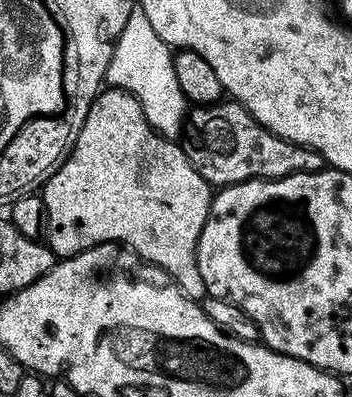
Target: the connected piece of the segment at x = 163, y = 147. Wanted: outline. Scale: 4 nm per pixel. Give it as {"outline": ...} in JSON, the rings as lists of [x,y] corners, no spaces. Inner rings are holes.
{"outline":[[[108,87],[106,90],[100,91],[99,95],[95,97],[95,101],[89,106],[89,114],[77,134],[75,145],[67,153],[66,160],[46,177],[43,186],[41,195],[48,214],[45,243],[55,253],[56,257],[66,258],[68,256],[75,256],[78,252],[84,252],[93,246],[108,242],[114,242],[116,245],[118,245],[117,243],[128,244],[137,255],[144,256],[151,264],[156,264],[167,275],[164,277],[169,278],[170,283],[177,285],[190,300],[199,302],[207,295],[207,287],[201,278],[201,270],[197,266],[197,242],[201,238],[201,230],[209,218],[213,195],[212,185],[208,184],[205,178],[201,178],[201,174],[197,174],[197,170],[193,170],[189,158],[183,153],[182,147],[174,139],[160,136],[151,128],[145,114],[142,112],[142,106],[140,106],[138,98],[133,93],[124,92],[122,89],[115,87]]]}

